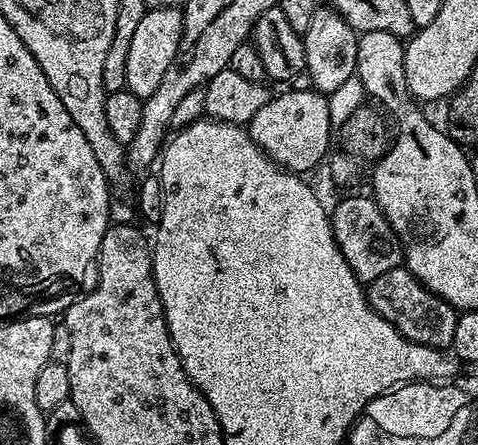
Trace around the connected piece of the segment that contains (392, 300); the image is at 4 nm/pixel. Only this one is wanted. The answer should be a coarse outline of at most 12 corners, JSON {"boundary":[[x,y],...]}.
{"boundary":[[404,264],[367,284],[407,340],[452,347],[459,311]]}

